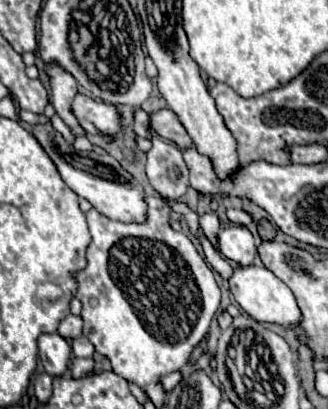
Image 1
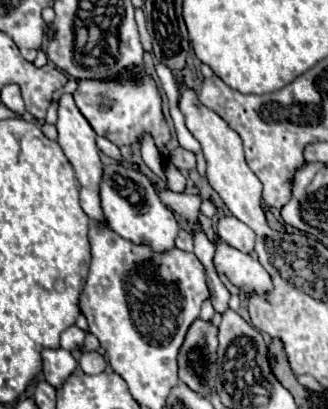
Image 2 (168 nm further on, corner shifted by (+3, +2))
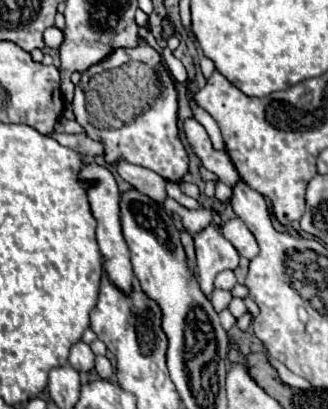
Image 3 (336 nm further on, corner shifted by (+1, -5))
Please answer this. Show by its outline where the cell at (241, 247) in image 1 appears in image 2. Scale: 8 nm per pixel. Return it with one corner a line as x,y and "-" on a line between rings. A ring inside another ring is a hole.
222,216
220,220
218,220
218,236
226,242
226,244
230,244
230,246
234,246
236,250
240,250
240,252
246,252
246,254
250,254
252,250
254,250
254,240
256,240
256,234
244,224
244,222
240,222
238,218
234,218
234,216

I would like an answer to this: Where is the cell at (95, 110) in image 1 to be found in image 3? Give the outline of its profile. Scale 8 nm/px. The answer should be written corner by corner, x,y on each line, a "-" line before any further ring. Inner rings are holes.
140,41
140,45
130,51
114,51
114,55
106,59
106,63
98,63
98,67
90,67
90,71
84,71
80,83
76,85
72,107
76,121
84,127
86,135
94,141
100,141
106,147
108,163
114,163
120,157
124,157
134,165
146,167
162,175
166,181
178,181
188,171
188,153
178,137
176,125
176,83
172,81
168,69
162,65
160,53
152,49
148,43

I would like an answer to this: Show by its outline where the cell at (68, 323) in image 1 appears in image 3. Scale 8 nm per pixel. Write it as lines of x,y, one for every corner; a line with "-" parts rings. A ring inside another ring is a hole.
76,341
76,343
70,347
68,363
70,363
76,371
92,371
92,367
94,367
94,353
92,353
92,349
90,349
84,341

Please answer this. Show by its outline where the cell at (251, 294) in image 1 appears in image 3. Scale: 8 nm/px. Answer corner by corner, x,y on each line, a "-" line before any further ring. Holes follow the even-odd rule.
212,225
206,227
206,231
194,235
194,247
196,247
198,277
202,291
206,291
206,279
214,279
220,271
226,269
234,271
238,267
240,261
238,251

